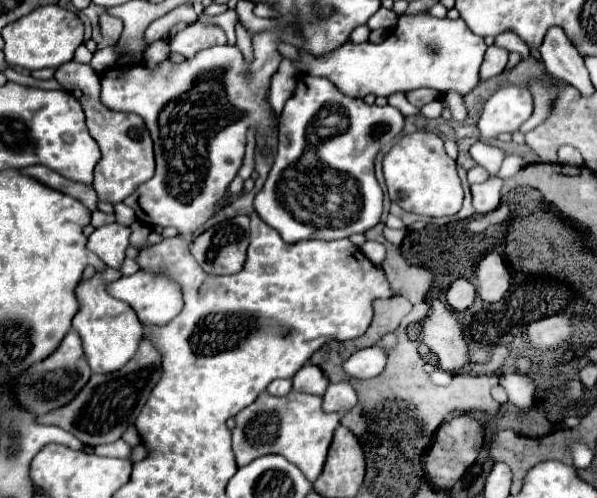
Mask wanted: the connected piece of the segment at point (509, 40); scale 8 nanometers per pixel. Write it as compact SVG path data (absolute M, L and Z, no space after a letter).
M504 32L504 34L498 34L496 36L496 46L502 46L506 48L508 52L518 52L521 56L521 59L528 58L530 56L530 48L514 34L514 32Z

